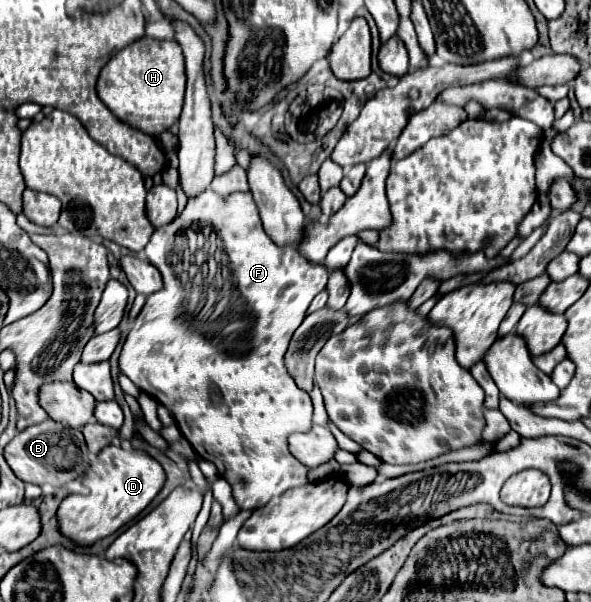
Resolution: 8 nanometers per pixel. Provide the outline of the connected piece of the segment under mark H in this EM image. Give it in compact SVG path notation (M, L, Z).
M149 40L147 52L139 52L139 42L125 46L119 54L113 54L107 66L103 66L97 94L121 122L157 138L179 120L183 108L185 62L181 46L175 40Z

